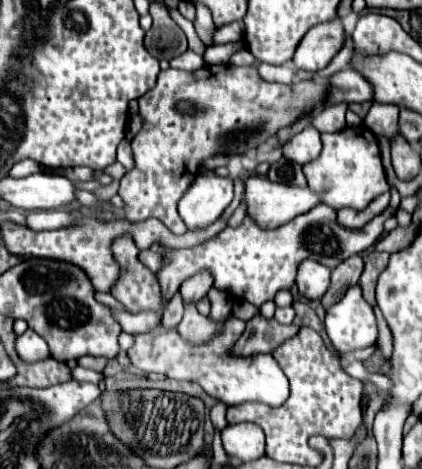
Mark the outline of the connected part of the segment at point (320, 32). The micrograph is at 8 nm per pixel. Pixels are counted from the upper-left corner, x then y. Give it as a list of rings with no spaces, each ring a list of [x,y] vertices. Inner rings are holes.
[[[334,19],[334,23],[318,23],[318,27],[312,27],[306,33],[306,39],[298,45],[298,51],[294,53],[292,65],[296,71],[320,71],[324,69],[332,57],[344,47],[346,41],[346,29],[342,19]]]

